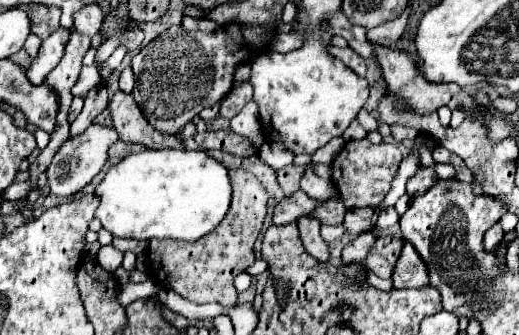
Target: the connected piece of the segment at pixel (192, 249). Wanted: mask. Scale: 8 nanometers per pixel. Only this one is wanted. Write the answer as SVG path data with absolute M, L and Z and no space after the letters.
M229 171L233 183L233 201L227 217L217 225L215 231L207 233L195 243L187 241L159 241L153 239L149 245L149 259L159 261L165 277L159 277L163 285L171 287L177 295L193 303L219 303L227 309L237 305L237 289L233 279L255 263L253 245L261 233L265 221L267 191L265 187L247 171Z

